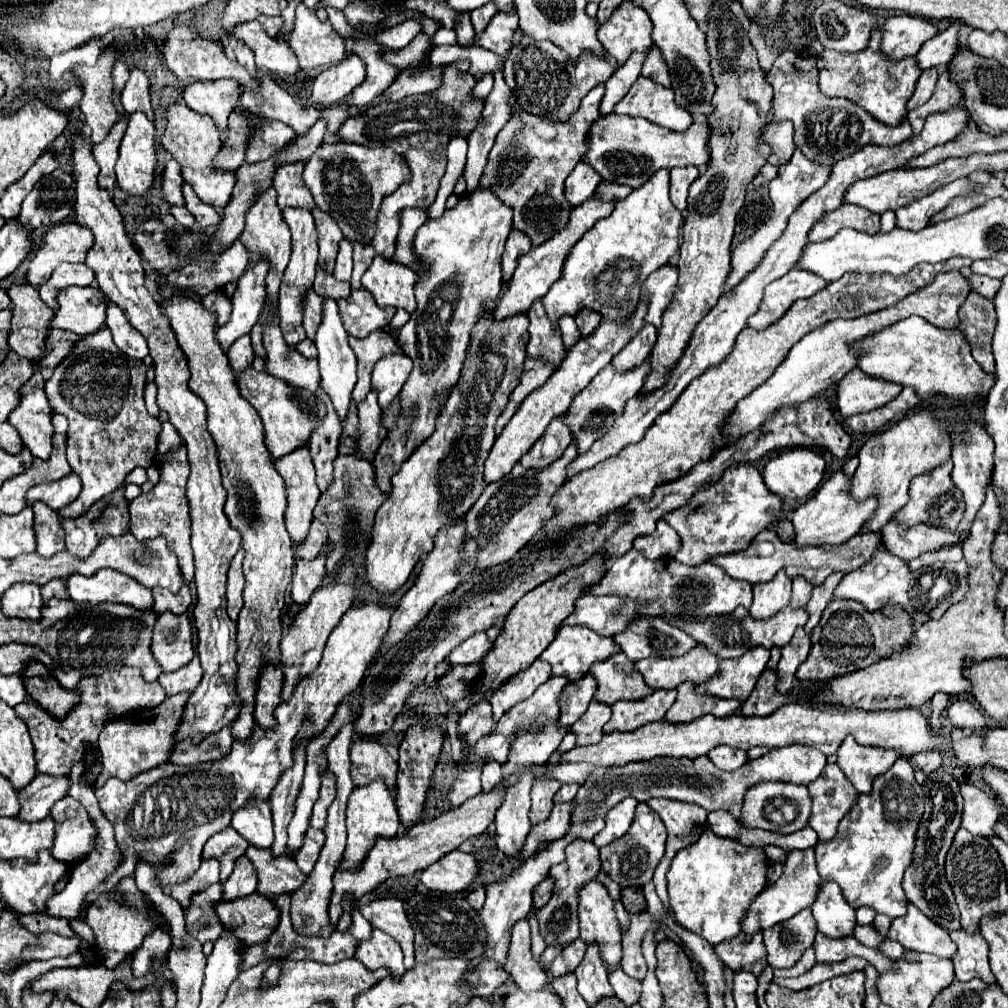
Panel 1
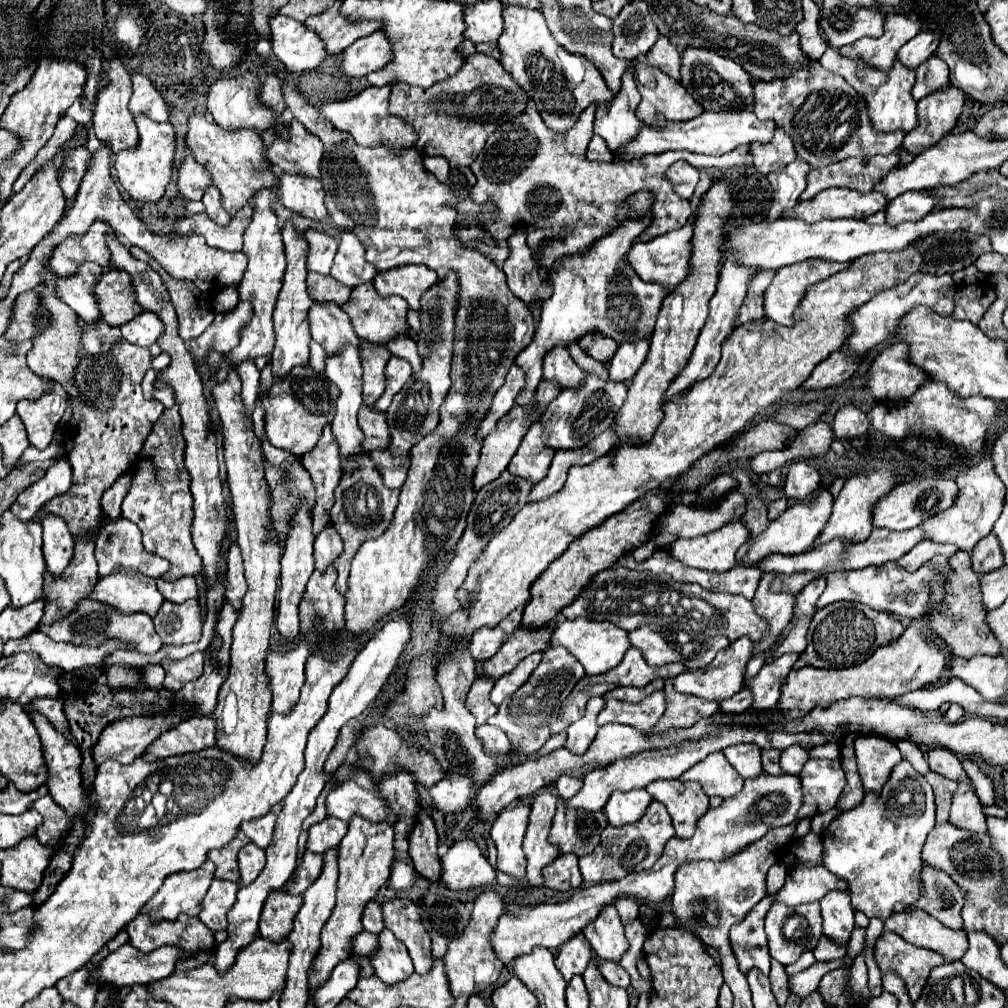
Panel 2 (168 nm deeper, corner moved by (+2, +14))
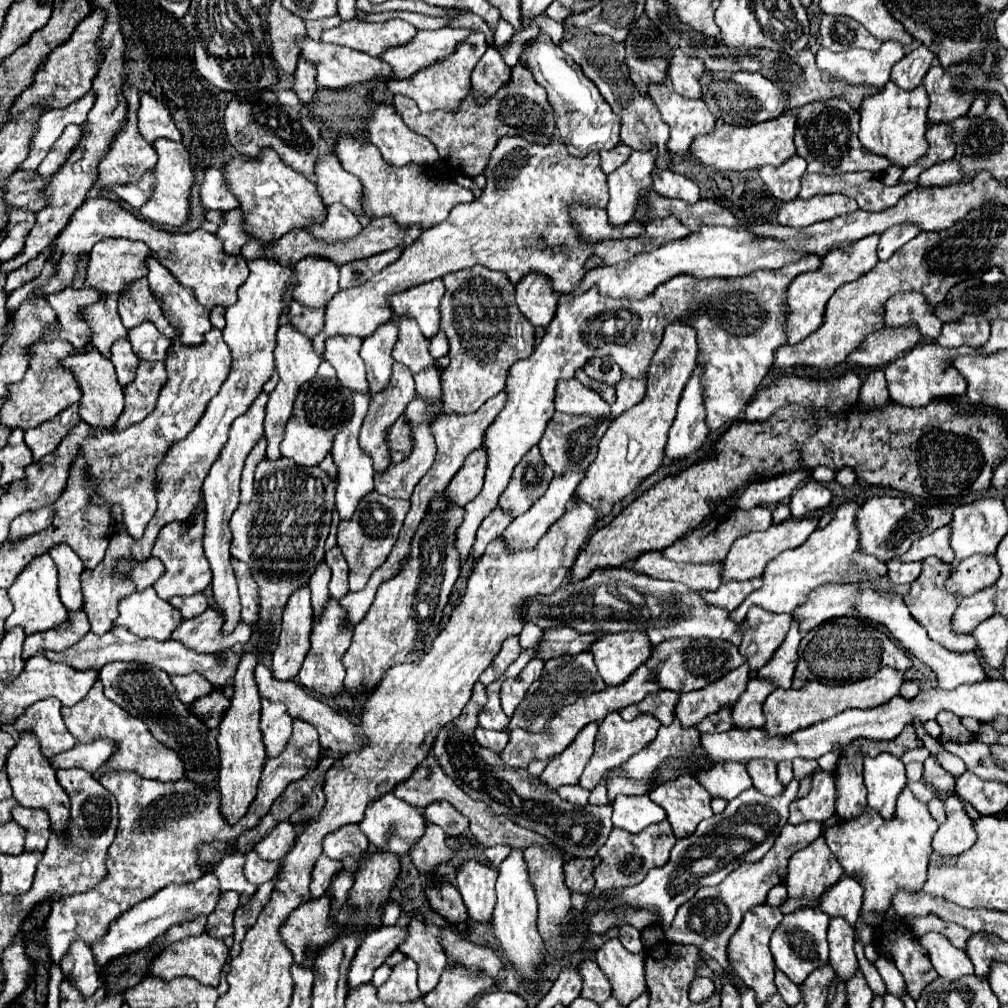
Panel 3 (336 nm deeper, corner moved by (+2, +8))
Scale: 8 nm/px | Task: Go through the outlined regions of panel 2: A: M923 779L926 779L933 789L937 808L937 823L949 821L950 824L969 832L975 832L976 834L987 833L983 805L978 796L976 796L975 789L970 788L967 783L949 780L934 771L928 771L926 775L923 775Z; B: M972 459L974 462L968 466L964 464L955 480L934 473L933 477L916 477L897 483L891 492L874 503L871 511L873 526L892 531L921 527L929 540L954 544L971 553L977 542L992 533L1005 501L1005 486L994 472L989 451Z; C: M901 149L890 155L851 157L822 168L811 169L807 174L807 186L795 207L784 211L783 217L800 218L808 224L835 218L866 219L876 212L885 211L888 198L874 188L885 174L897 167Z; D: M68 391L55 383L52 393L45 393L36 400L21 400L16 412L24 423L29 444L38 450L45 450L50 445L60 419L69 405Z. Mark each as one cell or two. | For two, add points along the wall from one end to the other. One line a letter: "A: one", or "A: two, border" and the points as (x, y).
A: two, border (959, 783), (952, 794), (948, 809), (949, 820)
B: two, border (955, 480), (958, 488), (951, 504), (947, 508), (925, 518), (920, 524), (921, 526)
C: two, border (873, 191), (862, 192), (834, 185), (823, 189), (814, 197), (799, 201)
D: one

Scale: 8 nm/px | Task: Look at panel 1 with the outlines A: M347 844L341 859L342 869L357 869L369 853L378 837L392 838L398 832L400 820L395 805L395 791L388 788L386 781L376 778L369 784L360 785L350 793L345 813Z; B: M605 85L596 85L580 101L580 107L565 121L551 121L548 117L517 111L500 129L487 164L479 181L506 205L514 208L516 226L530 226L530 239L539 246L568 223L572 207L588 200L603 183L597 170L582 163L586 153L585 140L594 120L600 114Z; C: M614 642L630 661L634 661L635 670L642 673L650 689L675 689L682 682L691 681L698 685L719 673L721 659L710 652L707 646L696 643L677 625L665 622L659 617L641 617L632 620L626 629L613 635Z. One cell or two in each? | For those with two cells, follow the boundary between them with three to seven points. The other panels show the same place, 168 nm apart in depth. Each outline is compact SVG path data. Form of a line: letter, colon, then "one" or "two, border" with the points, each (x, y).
A: one
B: two, border (580, 162), (569, 172), (564, 180), (563, 194), (571, 207)
C: two, border (697, 643), (680, 656), (649, 656), (635, 663)

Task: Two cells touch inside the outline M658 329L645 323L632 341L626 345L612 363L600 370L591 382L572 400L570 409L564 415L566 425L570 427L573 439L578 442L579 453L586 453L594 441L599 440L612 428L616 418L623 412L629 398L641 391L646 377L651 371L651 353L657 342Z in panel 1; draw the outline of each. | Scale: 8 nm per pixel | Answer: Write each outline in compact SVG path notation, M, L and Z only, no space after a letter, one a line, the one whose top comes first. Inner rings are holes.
M645 323L632 341L626 345L617 356L612 358L615 370L625 373L628 370L642 364L648 357L651 357L652 350L657 342L658 329L655 326Z
M650 357L642 364L620 373L614 369L614 365L608 364L603 370L600 370L591 382L583 388L575 399L572 400L570 409L564 415L566 425L570 427L573 439L578 442L579 453L586 453L592 447L594 441L599 440L612 428L616 418L623 412L623 407L629 398L641 391L646 377L650 375L651 361Z

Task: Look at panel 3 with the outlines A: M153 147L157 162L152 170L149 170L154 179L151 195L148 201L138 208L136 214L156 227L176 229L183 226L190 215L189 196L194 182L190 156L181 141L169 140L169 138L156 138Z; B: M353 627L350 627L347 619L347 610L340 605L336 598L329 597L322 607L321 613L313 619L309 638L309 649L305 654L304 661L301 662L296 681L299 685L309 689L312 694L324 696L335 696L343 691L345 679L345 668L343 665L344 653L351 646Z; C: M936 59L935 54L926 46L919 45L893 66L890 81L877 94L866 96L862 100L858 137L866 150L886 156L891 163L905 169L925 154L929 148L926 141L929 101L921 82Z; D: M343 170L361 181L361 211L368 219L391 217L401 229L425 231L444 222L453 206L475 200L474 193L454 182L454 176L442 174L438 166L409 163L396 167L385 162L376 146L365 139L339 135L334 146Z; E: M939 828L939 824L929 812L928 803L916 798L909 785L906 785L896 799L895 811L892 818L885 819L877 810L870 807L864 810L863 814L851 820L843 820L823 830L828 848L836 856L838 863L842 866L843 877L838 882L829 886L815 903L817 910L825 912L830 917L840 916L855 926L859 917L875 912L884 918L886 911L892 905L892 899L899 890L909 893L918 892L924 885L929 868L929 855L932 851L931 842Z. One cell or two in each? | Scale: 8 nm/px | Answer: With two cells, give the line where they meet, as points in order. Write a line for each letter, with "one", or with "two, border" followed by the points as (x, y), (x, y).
A: one
B: one
C: two, border (890, 81), (903, 89), (911, 89), (916, 85), (920, 85)
D: one
E: two, border (843, 875), (848, 874), (852, 876), (862, 889), (862, 903), (858, 913), (859, 916)

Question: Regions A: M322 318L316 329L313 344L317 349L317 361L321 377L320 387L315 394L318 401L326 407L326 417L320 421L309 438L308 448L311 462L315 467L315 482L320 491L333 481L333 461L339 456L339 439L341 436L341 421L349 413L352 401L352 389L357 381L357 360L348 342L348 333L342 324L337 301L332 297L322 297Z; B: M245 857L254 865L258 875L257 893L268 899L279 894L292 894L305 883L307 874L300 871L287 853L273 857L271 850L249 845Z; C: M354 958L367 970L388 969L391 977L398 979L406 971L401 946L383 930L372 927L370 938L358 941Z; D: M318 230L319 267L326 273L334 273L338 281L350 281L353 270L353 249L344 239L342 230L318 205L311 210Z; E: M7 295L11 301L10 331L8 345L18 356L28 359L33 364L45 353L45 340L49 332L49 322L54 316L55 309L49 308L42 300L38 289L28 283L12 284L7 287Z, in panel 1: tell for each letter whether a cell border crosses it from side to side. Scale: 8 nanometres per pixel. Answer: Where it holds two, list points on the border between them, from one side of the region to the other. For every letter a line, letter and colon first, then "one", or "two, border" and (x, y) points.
A: two, border (320, 388), (326, 392), (340, 421)
B: one
C: one
D: two, border (343, 239), (338, 243), (333, 272)
E: one

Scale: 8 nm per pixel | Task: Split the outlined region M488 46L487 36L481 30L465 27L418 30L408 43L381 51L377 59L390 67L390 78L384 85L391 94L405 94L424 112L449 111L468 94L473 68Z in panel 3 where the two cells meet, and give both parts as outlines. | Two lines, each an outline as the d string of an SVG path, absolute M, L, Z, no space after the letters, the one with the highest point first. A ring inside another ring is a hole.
M465 27L418 30L408 43L381 51L377 59L389 65L390 78L409 78L415 71L448 56L469 31Z
M471 29L469 35L465 39L461 39L453 52L448 54L448 56L441 58L430 66L422 68L422 70L415 71L415 74L409 78L389 78L389 80L384 82L385 88L393 95L400 93L412 98L413 102L416 102L416 105L424 112L437 109L447 111L455 109L460 104L461 99L468 94L471 87L473 68L482 58L488 46L487 36L481 30Z

